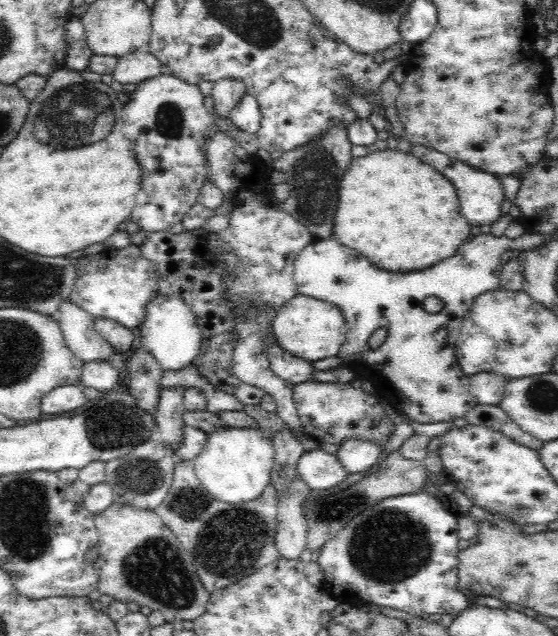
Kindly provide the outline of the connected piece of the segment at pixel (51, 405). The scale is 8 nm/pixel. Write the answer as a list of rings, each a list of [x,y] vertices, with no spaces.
[[[80,385],[55,387],[41,399],[39,409],[43,414],[56,417],[61,413],[69,413],[79,407],[87,406],[88,399],[85,398],[82,390]]]

